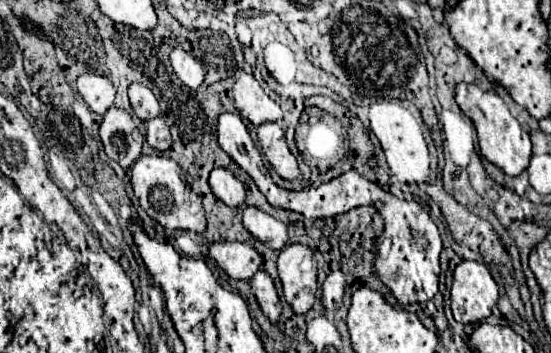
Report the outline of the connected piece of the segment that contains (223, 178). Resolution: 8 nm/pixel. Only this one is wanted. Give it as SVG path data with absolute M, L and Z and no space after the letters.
M214 169L210 173L212 193L228 207L240 207L246 197L246 189L240 179L236 179L228 169Z

